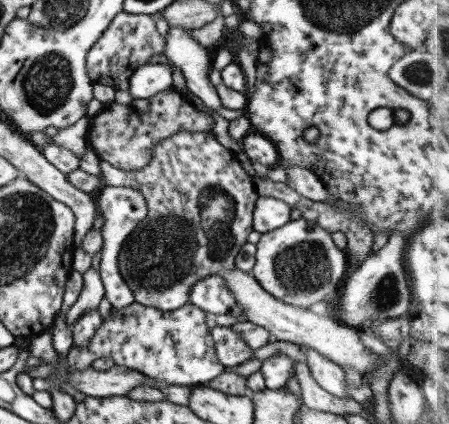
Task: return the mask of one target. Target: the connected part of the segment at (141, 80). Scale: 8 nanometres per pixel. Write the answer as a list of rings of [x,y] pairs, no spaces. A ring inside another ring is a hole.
[[[145,64],[138,67],[129,78],[128,87],[134,99],[152,98],[160,91],[173,89],[172,73],[174,64]]]

